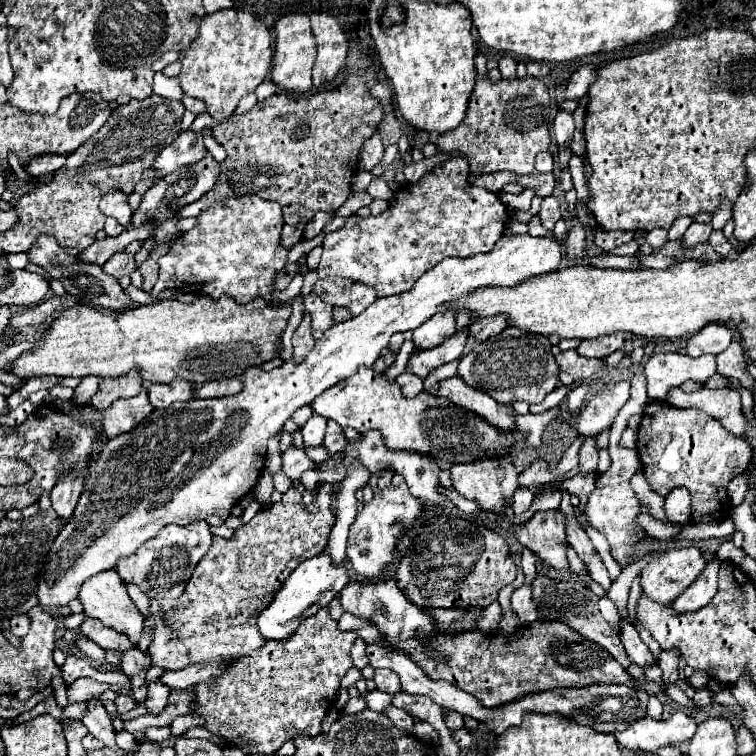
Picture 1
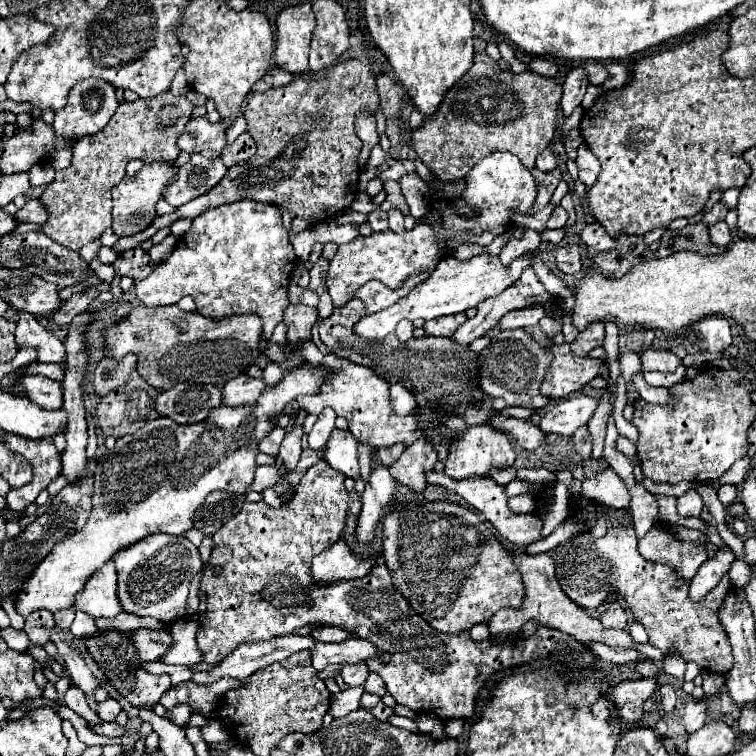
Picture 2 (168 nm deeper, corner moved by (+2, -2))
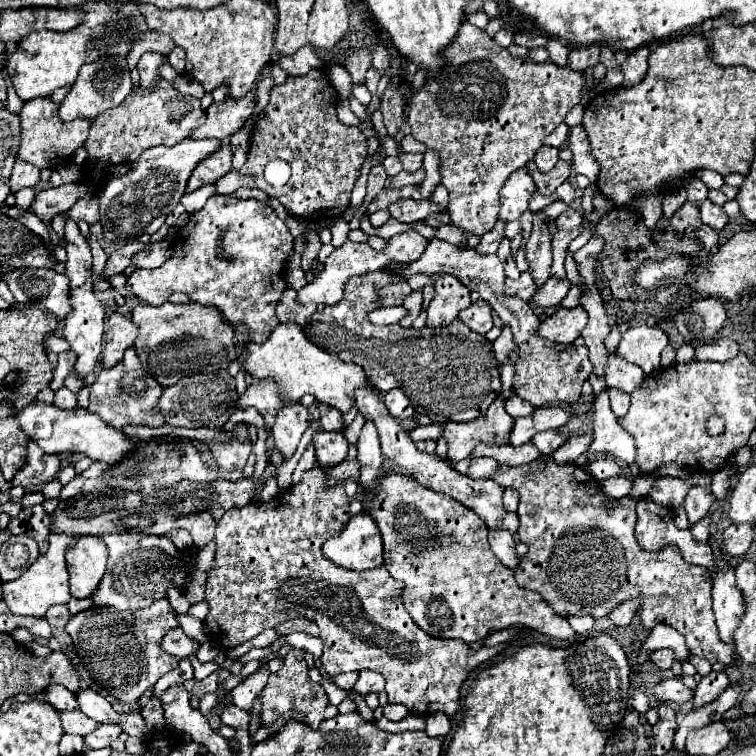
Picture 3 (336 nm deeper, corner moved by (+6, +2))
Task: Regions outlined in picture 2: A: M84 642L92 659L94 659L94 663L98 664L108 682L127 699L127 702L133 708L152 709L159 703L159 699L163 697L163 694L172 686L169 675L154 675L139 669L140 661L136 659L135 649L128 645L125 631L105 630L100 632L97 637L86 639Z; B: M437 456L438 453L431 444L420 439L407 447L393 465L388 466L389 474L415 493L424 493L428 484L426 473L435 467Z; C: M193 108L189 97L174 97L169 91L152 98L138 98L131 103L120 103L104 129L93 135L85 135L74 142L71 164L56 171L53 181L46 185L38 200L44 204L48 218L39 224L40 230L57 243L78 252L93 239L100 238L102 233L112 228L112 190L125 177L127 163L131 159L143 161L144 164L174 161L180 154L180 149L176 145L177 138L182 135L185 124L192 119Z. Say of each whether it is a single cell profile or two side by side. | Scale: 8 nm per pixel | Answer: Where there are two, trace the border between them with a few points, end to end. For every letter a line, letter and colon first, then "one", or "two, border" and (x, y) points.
A: one
B: one
C: one

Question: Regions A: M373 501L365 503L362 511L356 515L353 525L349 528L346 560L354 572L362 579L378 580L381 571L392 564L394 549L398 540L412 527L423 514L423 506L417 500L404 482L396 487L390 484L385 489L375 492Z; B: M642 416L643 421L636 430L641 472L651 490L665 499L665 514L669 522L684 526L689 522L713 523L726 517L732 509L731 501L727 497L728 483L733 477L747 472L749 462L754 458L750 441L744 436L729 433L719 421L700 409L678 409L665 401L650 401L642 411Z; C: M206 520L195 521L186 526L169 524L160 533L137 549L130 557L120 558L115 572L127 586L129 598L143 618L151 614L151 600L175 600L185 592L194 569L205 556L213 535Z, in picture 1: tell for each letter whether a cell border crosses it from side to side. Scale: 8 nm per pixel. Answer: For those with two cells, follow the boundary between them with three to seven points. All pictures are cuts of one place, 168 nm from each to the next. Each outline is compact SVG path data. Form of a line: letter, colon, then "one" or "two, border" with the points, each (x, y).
A: one
B: two, border (664, 498), (676, 486), (685, 487), (691, 497), (692, 521)
C: two, border (126, 584), (131, 583), (150, 600)

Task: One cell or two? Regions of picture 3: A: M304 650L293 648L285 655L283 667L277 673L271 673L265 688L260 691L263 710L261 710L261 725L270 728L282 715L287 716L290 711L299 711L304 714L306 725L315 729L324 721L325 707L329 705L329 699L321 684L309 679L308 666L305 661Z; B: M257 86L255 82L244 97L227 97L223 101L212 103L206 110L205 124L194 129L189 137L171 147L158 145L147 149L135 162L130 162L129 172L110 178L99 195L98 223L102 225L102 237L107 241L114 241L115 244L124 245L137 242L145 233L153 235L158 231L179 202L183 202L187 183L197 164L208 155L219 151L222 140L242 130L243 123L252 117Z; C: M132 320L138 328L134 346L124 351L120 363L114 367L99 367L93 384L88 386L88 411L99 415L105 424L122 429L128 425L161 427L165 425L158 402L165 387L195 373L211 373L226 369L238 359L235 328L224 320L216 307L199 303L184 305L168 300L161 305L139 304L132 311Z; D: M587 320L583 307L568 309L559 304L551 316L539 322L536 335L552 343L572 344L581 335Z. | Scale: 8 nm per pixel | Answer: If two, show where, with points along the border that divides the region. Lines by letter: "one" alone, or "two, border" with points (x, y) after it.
A: one
B: two, border (189, 136), (193, 138), (214, 137), (221, 140)
C: two, border (134, 345), (140, 364), (163, 388)
D: one

